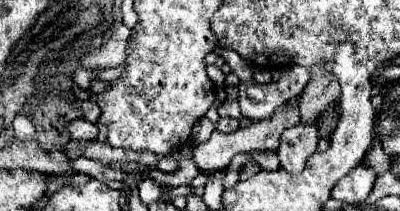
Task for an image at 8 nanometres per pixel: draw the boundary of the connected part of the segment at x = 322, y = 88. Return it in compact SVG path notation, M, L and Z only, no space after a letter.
M312 67L310 81L300 99L302 123L316 121L320 111L338 97L340 97L340 87L334 75L330 75L328 71L322 71L322 67Z

